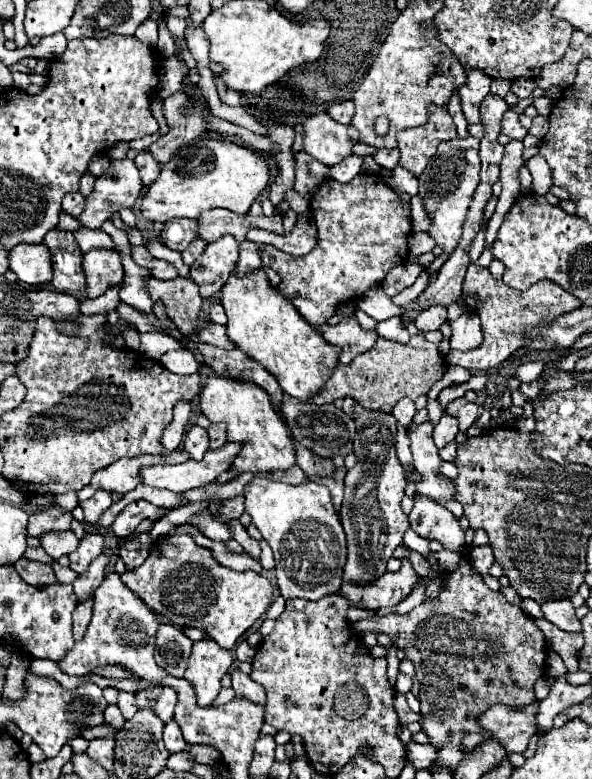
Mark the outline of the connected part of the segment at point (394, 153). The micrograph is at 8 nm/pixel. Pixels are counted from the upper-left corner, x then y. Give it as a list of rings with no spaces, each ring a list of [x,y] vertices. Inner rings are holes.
[[[379,149],[373,159],[385,169],[395,169],[399,161],[399,149]]]

